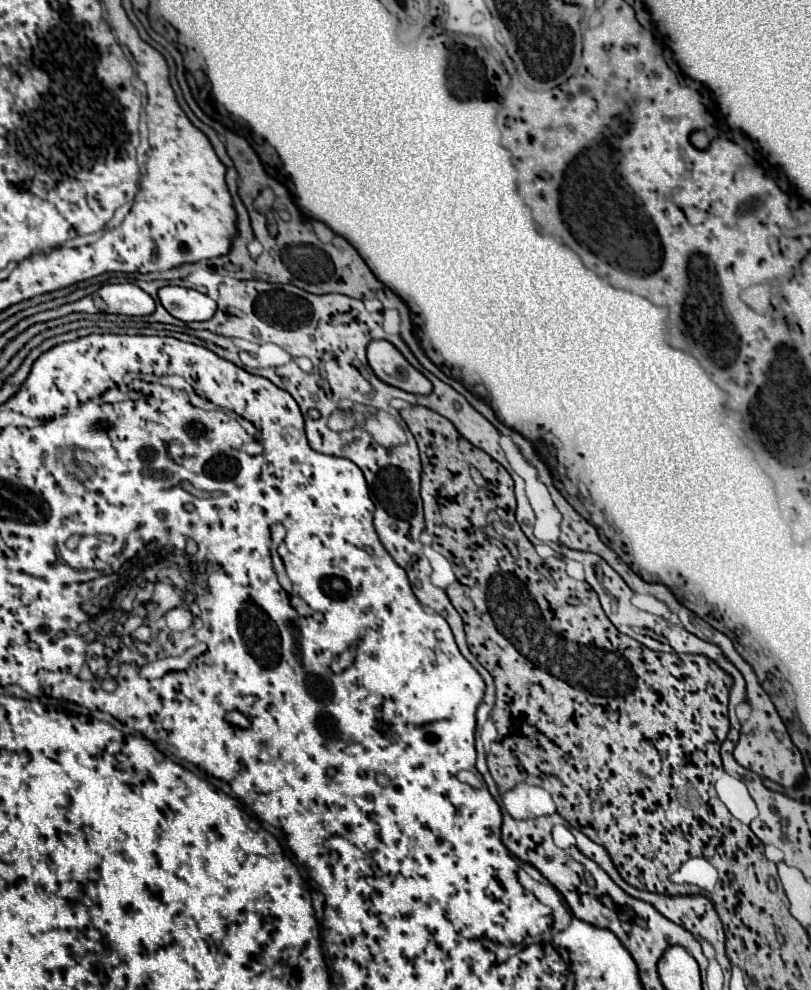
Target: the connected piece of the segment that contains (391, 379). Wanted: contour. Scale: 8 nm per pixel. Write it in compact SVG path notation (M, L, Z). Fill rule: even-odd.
M373 340L367 346L367 362L373 374L389 386L411 394L429 394L433 390L431 382L419 374L387 340Z

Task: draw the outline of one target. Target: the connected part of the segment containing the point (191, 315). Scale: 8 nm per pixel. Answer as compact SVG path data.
M181 286L159 288L159 300L171 316L183 322L209 320L217 310L215 300L211 300L207 294L201 294L191 288L181 288Z

